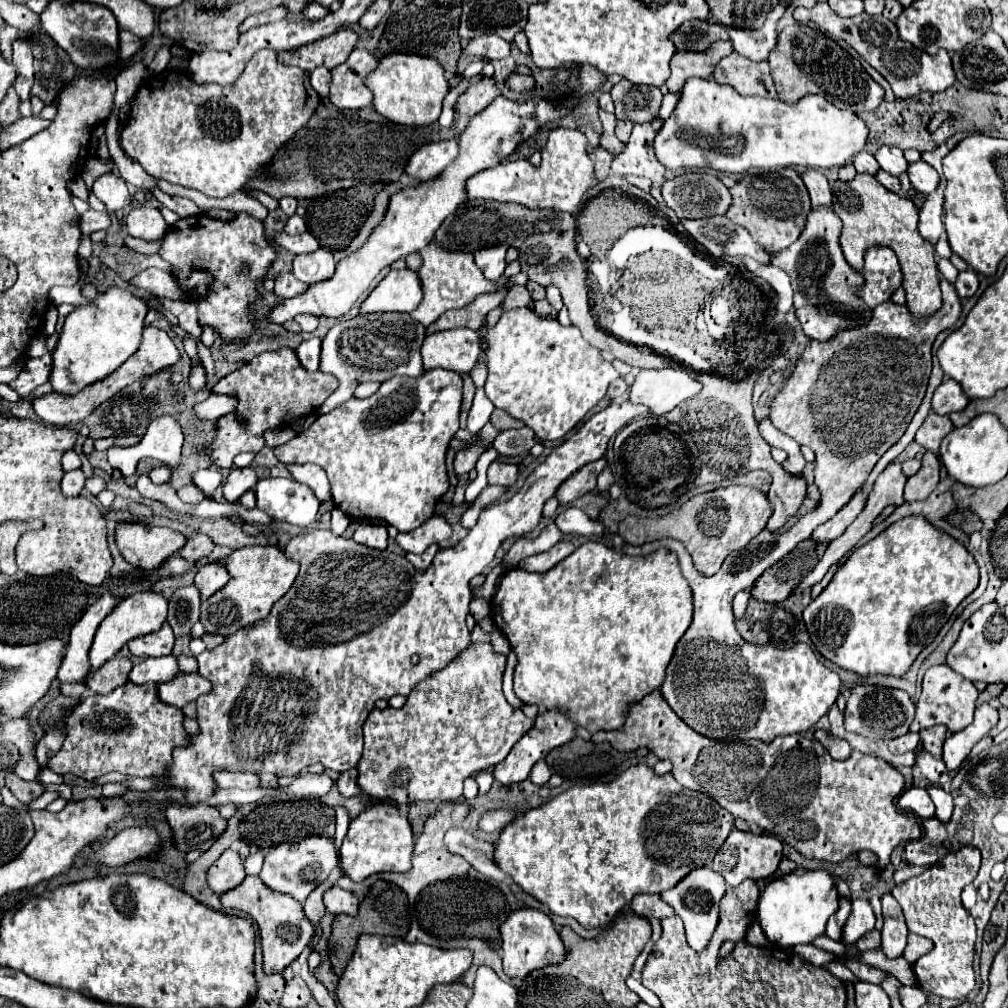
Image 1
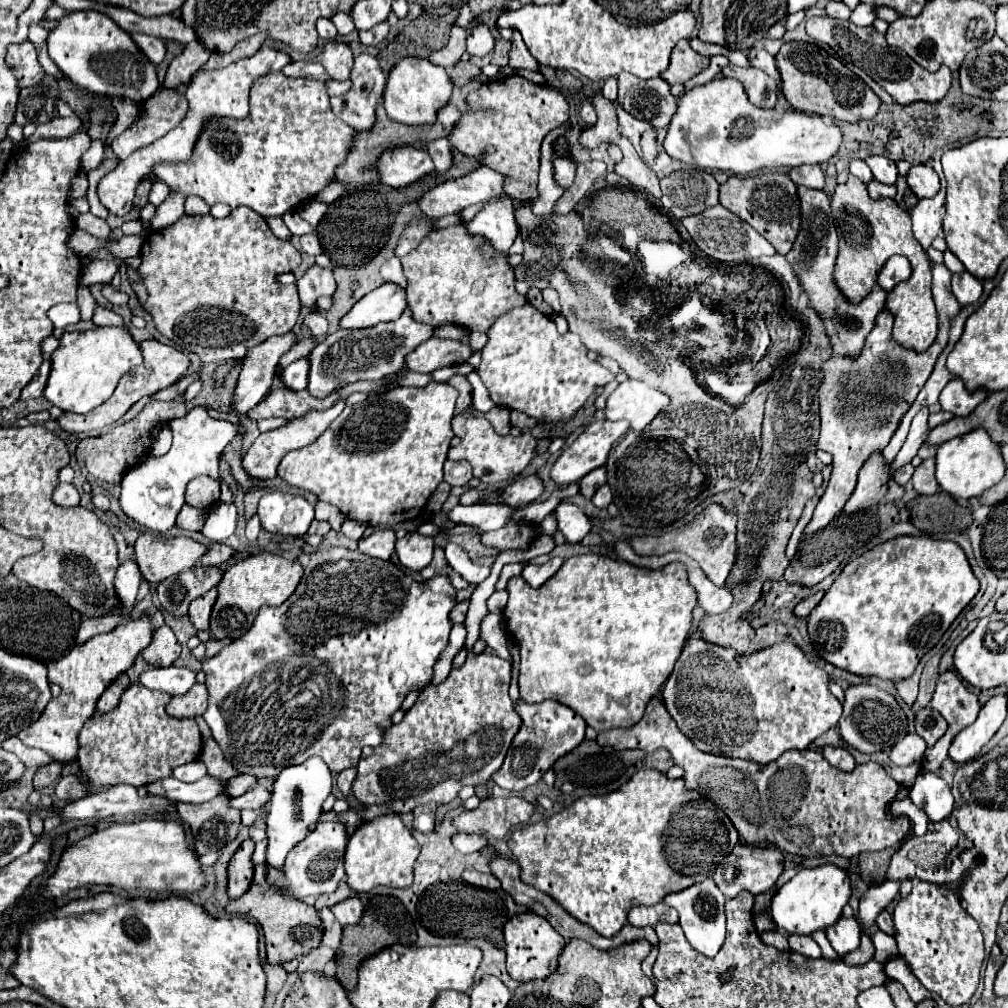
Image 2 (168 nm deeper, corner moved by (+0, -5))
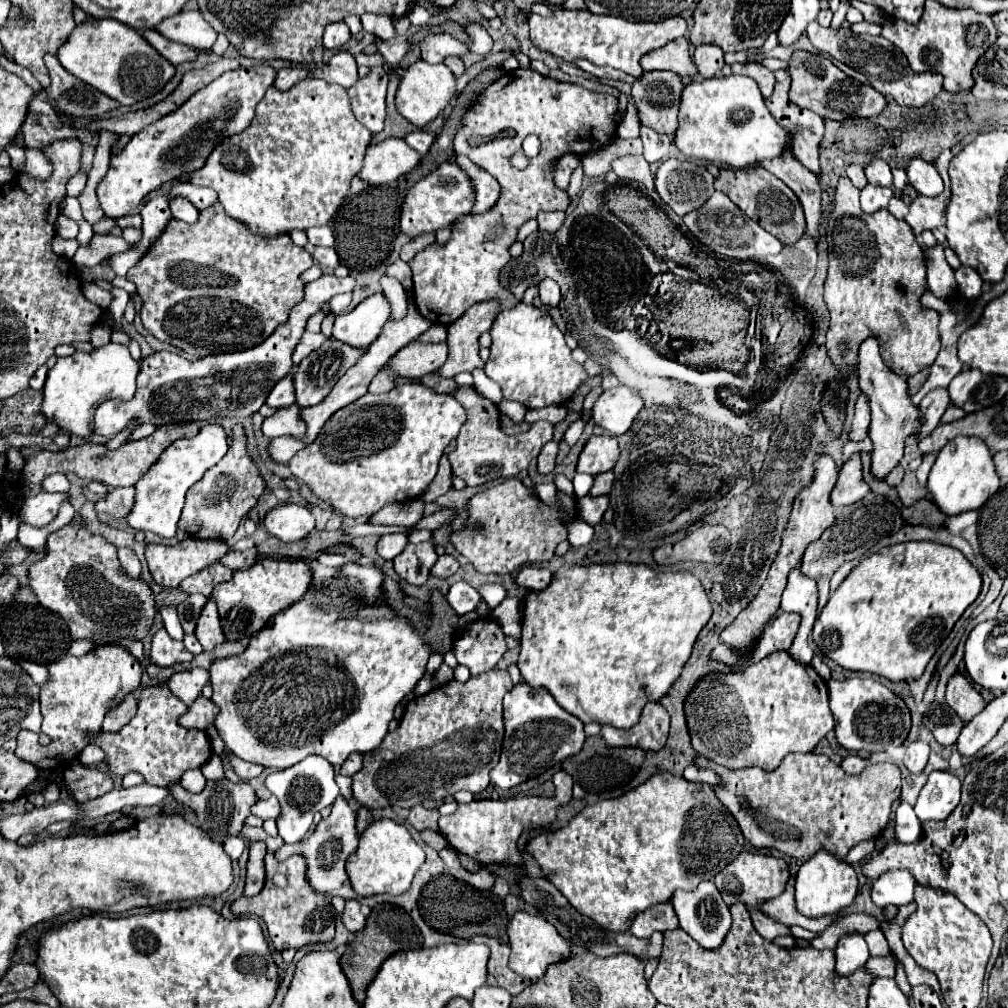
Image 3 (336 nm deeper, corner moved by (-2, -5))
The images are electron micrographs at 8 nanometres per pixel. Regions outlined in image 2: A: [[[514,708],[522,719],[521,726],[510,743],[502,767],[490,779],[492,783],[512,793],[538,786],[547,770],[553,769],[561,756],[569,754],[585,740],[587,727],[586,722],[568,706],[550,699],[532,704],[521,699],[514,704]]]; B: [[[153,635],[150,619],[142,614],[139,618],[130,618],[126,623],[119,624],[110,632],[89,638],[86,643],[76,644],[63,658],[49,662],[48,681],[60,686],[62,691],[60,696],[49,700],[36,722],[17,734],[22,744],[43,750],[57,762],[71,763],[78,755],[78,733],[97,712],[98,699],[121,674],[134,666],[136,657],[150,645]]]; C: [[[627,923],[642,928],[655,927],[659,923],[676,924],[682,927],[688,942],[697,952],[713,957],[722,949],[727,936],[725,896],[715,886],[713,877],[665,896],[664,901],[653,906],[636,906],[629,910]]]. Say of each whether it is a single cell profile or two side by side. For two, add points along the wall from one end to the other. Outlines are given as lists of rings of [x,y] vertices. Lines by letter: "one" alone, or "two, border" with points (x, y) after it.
A: one
B: one
C: two, border (663, 902), (670, 905), (677, 912), (679, 922)

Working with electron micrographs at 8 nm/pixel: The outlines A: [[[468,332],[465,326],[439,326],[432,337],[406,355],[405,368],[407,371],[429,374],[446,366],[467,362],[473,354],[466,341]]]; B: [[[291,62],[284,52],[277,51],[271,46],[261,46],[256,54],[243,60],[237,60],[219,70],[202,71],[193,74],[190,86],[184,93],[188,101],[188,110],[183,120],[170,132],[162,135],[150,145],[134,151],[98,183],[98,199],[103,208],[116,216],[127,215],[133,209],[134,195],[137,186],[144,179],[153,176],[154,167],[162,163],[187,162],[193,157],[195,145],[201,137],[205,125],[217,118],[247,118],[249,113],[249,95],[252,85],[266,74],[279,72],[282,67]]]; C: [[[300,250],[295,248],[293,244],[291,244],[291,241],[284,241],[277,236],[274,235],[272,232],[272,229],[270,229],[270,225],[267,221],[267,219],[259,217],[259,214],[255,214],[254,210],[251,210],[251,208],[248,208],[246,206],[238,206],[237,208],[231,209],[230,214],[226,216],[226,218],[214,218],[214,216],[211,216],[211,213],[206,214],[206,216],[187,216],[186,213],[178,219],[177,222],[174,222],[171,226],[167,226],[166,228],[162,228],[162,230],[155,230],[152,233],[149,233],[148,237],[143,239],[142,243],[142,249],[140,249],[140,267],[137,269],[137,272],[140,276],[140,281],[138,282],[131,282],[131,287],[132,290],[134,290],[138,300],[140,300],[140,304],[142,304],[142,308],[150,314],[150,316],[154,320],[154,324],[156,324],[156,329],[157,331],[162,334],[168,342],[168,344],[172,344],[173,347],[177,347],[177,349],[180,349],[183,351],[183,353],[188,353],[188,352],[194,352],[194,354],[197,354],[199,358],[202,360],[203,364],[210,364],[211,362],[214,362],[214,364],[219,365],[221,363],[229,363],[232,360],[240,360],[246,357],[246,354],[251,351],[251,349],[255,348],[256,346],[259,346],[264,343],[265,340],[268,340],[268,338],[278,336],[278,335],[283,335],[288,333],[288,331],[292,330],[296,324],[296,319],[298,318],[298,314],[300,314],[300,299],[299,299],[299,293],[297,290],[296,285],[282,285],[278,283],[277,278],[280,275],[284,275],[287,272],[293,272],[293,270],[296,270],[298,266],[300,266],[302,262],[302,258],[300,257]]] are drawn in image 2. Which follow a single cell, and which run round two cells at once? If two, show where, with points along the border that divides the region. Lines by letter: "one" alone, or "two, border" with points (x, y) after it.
A: two, border (432, 335), (449, 338), (465, 340)
B: one
C: one

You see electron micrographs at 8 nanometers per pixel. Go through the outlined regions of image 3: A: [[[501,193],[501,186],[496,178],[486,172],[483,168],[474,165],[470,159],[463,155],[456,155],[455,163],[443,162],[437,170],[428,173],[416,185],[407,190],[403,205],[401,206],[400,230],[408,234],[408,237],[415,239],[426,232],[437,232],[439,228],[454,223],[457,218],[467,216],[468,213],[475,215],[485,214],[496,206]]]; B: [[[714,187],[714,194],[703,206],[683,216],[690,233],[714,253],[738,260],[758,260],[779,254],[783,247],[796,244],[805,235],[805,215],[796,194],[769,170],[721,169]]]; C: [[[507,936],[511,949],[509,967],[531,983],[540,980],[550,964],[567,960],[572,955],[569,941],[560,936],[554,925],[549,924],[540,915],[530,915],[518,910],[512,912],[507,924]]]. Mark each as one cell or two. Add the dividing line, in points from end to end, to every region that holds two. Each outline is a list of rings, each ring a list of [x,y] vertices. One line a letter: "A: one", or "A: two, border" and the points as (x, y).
A: two, border (454, 164), (457, 164), (471, 178), (475, 195), (475, 202), (471, 212)
B: two, border (715, 191), (721, 191), (753, 221), (771, 233), (783, 246)
C: one

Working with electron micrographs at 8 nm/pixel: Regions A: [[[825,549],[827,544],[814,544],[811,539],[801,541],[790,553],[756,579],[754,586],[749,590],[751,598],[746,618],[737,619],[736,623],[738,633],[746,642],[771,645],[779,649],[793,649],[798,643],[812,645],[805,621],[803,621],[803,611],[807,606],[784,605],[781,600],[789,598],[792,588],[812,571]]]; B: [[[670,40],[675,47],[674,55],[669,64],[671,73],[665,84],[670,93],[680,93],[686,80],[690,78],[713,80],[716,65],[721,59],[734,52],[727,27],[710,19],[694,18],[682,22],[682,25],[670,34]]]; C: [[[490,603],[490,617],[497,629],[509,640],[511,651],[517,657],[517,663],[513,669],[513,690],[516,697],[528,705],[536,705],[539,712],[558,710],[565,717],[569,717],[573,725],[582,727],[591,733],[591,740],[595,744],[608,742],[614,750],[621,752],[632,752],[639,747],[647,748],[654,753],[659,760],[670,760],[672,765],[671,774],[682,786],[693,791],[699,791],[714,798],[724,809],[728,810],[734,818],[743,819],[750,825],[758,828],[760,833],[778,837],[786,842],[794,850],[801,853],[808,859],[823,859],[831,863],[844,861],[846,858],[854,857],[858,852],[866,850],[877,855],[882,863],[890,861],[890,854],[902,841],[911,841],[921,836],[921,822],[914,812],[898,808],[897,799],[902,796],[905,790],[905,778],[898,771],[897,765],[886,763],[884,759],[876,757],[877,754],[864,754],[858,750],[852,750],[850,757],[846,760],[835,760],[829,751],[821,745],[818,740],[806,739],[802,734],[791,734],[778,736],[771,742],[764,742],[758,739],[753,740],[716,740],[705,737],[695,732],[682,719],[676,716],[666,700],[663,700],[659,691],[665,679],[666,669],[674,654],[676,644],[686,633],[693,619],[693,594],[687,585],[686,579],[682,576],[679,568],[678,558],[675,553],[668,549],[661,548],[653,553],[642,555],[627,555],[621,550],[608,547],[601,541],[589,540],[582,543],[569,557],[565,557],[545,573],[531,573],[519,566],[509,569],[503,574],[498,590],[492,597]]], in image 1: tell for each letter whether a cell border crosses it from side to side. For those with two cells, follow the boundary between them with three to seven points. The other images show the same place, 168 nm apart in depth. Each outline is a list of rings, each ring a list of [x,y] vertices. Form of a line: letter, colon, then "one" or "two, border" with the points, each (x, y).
A: two, border (751, 598), (753, 597), (765, 603), (780, 601)
B: two, border (728, 40), (716, 40), (707, 51), (675, 52)
C: two, border (658, 690), (653, 690), (631, 703), (619, 728), (600, 730), (591, 734)

